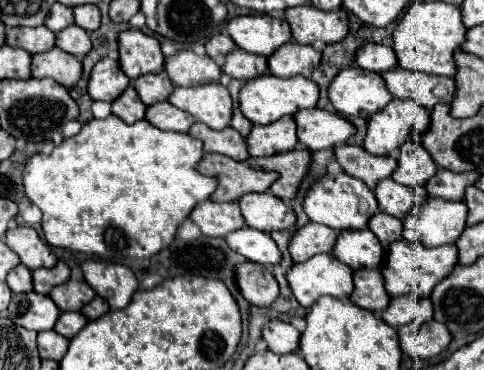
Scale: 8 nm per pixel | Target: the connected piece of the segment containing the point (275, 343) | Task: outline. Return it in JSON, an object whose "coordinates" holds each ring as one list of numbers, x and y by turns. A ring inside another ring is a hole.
{"coordinates":[[272,318,272,320,268,320,264,324,262,338,268,342,268,348,272,352,276,352,276,354,290,354,290,352,298,350,300,332,292,324]]}

